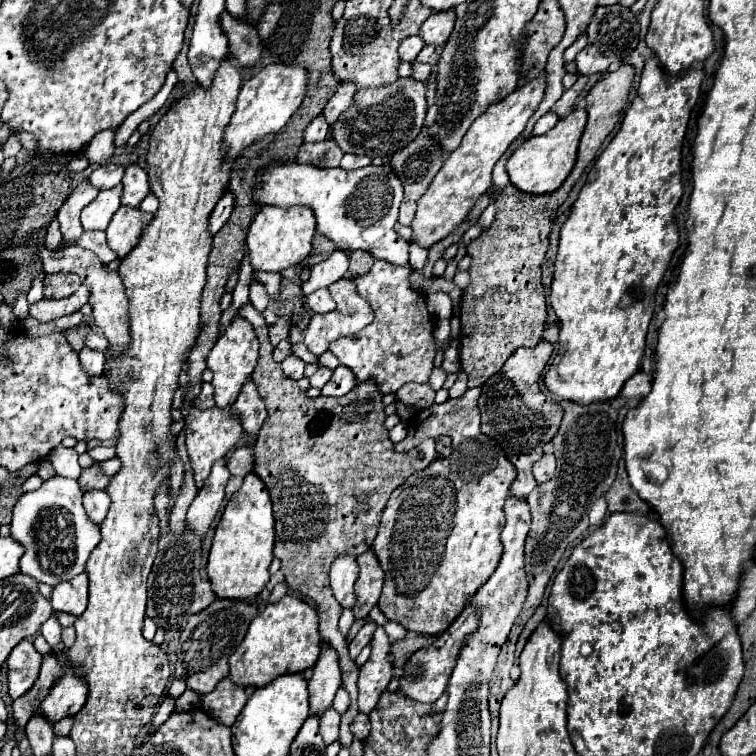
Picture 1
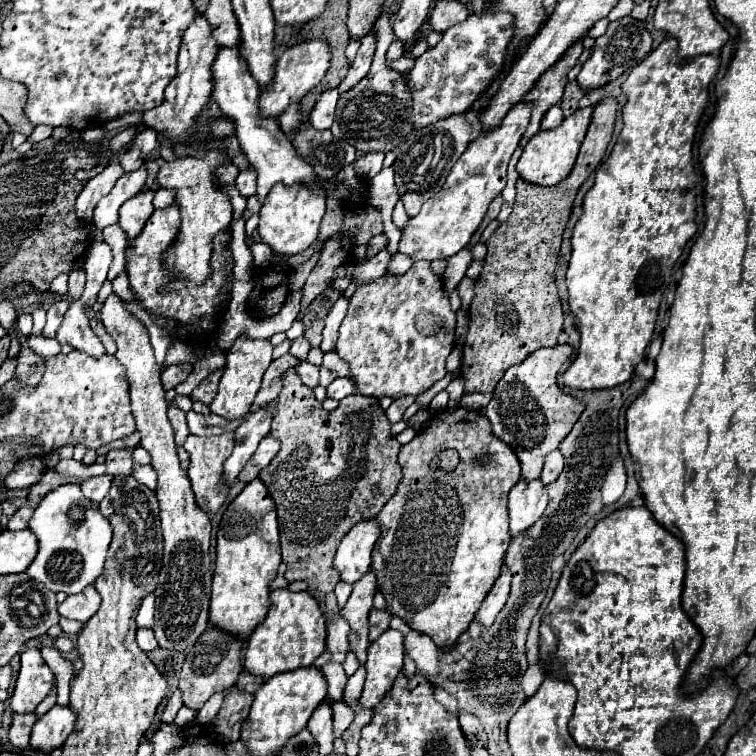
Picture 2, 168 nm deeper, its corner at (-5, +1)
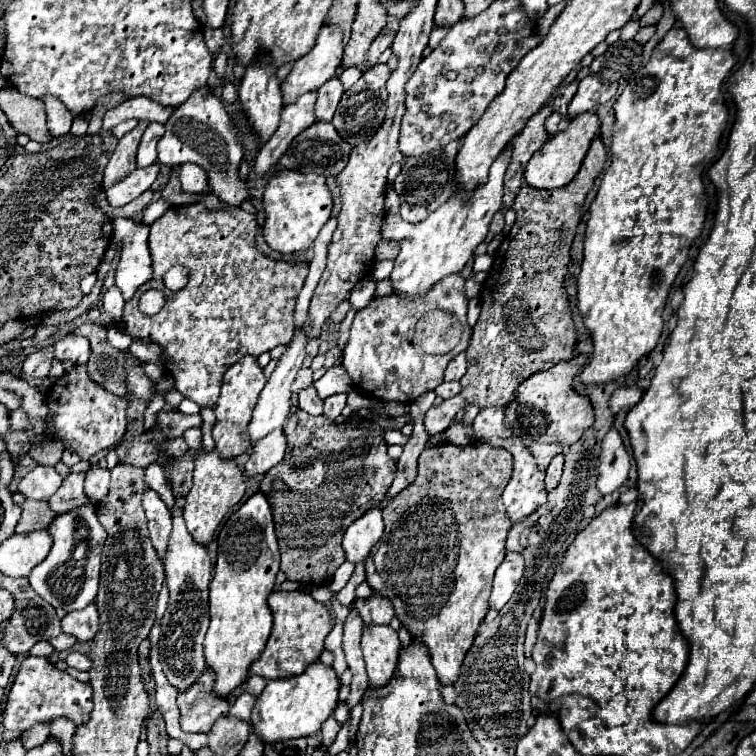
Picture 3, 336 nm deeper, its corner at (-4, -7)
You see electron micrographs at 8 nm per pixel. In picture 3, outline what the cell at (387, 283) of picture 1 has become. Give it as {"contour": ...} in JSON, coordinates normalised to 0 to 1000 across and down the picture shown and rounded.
{"contour":[[[593,364],[563,390],[553,390],[553,396],[537,396],[521,388],[495,393],[487,406],[471,414],[463,451],[452,464],[452,485],[460,491],[468,509],[511,533],[545,533],[558,520],[574,517],[585,507],[587,488],[598,478],[598,464],[595,470],[563,470],[548,454],[548,427],[553,427],[563,411],[574,411],[574,406],[579,406],[579,411],[601,411],[601,417],[611,422],[611,433],[616,433],[616,438],[611,440],[611,454],[606,454],[603,464],[614,464],[622,451],[622,435],[616,427],[619,396],[614,393],[614,369],[608,364]]]}

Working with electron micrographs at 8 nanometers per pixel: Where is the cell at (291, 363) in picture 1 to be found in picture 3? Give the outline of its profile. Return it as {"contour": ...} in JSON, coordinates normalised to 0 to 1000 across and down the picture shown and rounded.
{"contour":[[[410,509],[394,520],[394,536],[397,536],[397,541],[402,541],[410,549],[426,549],[426,528],[421,525],[415,509]]]}

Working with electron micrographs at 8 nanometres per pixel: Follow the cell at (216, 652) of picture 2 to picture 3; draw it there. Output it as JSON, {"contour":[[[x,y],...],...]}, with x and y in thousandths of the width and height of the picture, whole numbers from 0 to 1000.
{"contour":[[[272,882],[257,906],[235,917],[241,967],[272,970],[288,948],[302,946],[304,925],[288,922],[283,917],[283,901],[286,890],[278,882]]]}

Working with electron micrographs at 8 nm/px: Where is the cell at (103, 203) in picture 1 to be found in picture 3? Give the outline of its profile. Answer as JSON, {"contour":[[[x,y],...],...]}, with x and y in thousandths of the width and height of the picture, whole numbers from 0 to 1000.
{"contour":[[[204,216],[198,221],[175,226],[164,239],[159,239],[156,245],[151,245],[151,247],[146,247],[140,253],[143,269],[148,274],[161,274],[161,271],[172,269],[175,263],[180,263],[185,255],[190,255],[193,250],[198,250],[198,245],[206,239],[209,224],[212,224],[212,218]]]}

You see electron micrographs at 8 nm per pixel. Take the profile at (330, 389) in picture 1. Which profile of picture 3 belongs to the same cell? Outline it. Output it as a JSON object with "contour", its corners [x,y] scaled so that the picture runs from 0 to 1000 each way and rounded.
{"contour":[[[455,520],[437,522],[437,528],[429,528],[429,549],[434,554],[444,554],[452,546],[455,536],[458,536],[458,522]]]}

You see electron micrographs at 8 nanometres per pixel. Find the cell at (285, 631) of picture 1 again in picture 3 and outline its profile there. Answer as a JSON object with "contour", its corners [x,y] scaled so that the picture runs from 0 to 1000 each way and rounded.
{"contour":[[[362,782],[354,790],[354,800],[362,813],[360,837],[352,848],[344,869],[331,880],[331,893],[344,893],[352,898],[376,898],[386,893],[397,893],[407,885],[407,880],[423,872],[429,858],[429,845],[439,832],[439,816],[431,800],[415,795],[405,782]]]}

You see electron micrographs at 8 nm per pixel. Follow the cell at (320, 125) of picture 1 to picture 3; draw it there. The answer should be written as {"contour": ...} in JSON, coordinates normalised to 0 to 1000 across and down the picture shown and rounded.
{"contour":[[[439,102],[421,118],[421,131],[418,131],[418,142],[415,142],[418,160],[431,160],[431,163],[439,160],[452,123],[455,123],[455,118],[452,118],[452,110],[447,102]]]}

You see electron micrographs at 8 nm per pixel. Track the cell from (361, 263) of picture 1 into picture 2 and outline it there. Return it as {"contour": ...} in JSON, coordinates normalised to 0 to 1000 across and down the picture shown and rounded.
{"contour":[[[504,308],[504,311],[499,311],[499,313],[493,313],[491,319],[488,319],[488,327],[485,327],[485,340],[493,340],[499,332],[507,332],[509,327],[512,327],[512,313]]]}

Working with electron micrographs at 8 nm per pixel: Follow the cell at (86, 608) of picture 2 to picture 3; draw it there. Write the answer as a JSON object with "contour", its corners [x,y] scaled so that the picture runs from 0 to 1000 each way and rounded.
{"contour":[[[119,798],[114,806],[93,808],[82,819],[82,835],[98,840],[103,848],[119,848],[130,835],[130,806]]]}

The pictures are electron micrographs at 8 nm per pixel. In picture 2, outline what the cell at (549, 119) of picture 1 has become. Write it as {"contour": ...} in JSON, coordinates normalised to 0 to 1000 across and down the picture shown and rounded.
{"contour":[[[734,139],[734,142],[729,142],[729,144],[721,149],[721,155],[718,155],[718,160],[716,160],[716,171],[731,171],[731,168],[737,168],[742,160],[745,160],[745,147]]]}

